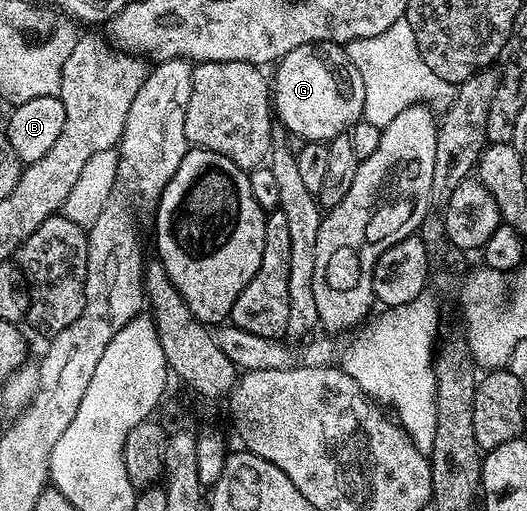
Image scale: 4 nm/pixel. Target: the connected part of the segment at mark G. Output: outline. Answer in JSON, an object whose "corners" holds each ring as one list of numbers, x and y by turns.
{"corners":[[313,42,292,48,276,63,274,78,272,74,272,110,283,131,302,138,303,143,330,143,336,136,347,133,357,122,363,121,364,80,346,55,345,49,336,42]]}

